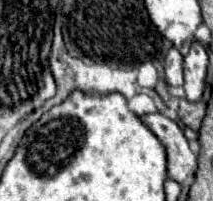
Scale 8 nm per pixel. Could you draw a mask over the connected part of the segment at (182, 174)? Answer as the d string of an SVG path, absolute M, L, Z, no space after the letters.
M159 112L143 116L143 122L149 126L149 130L161 140L161 144L167 150L169 178L179 184L193 178L197 172L197 156L191 152L187 138L183 136L183 130L173 120L169 120Z

